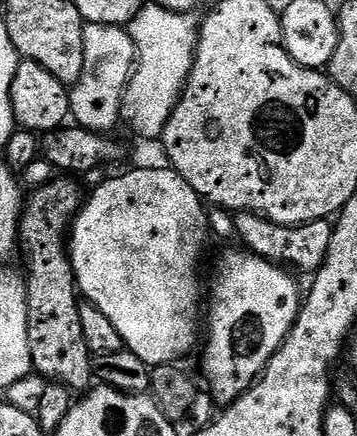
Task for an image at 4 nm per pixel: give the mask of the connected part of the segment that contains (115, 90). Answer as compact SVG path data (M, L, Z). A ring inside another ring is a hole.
M88 23L83 26L83 29L85 31L85 69L82 72L80 81L77 85L73 86L71 90L71 116L79 126L85 129L106 133L109 132L110 128L121 118L122 99L136 67L137 53L135 51L134 41L130 37L129 30L126 30L123 26Z

